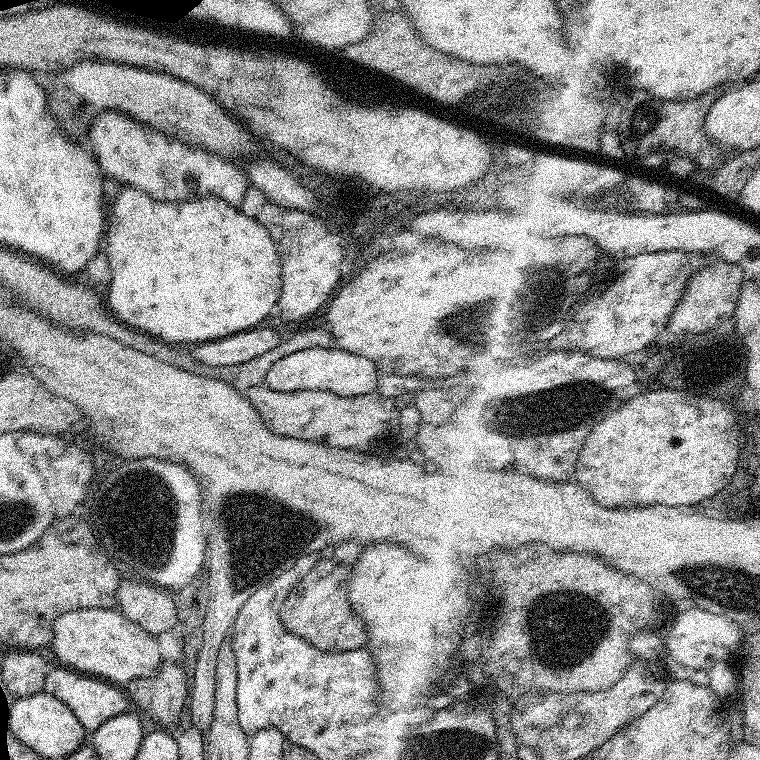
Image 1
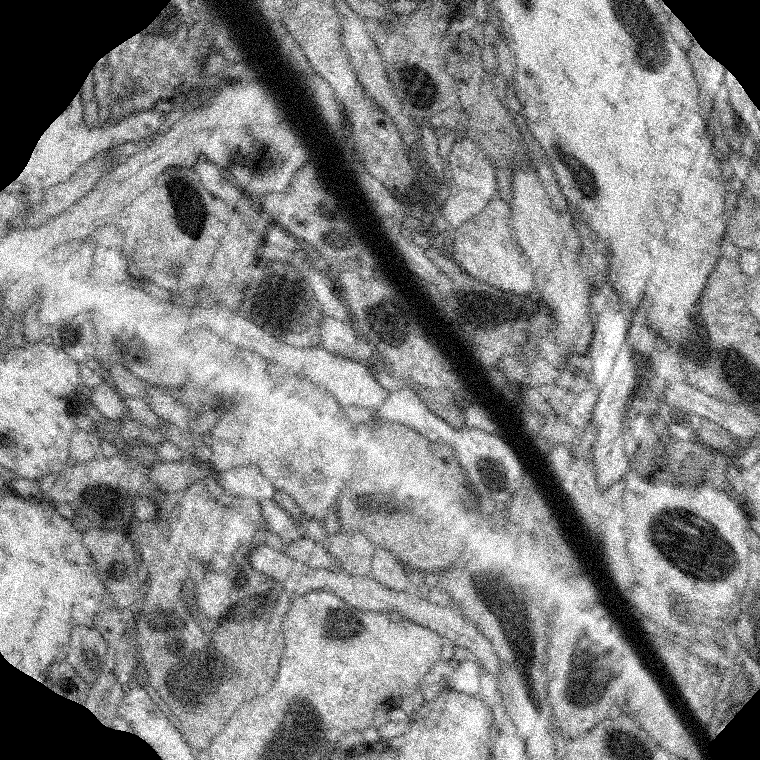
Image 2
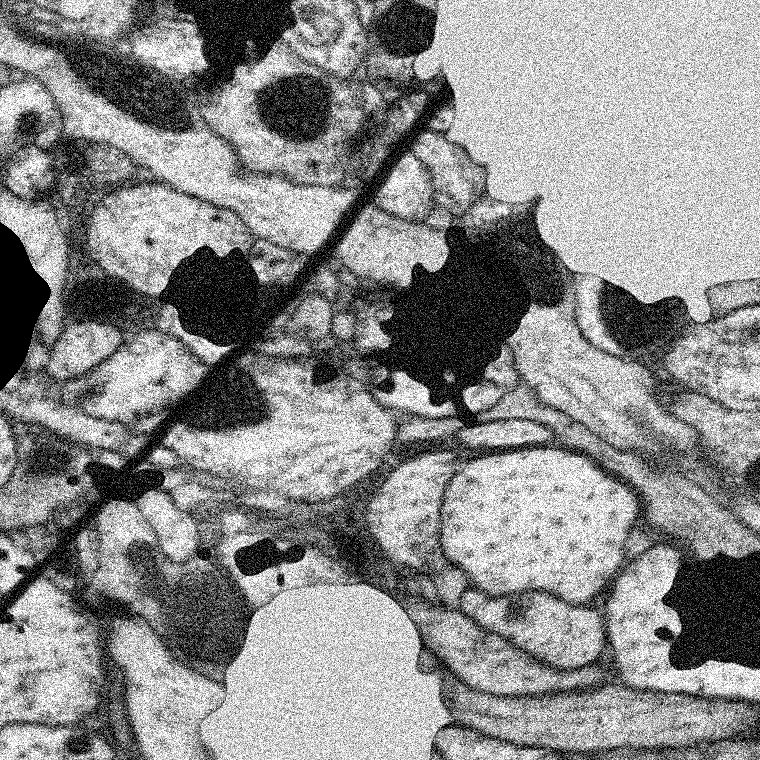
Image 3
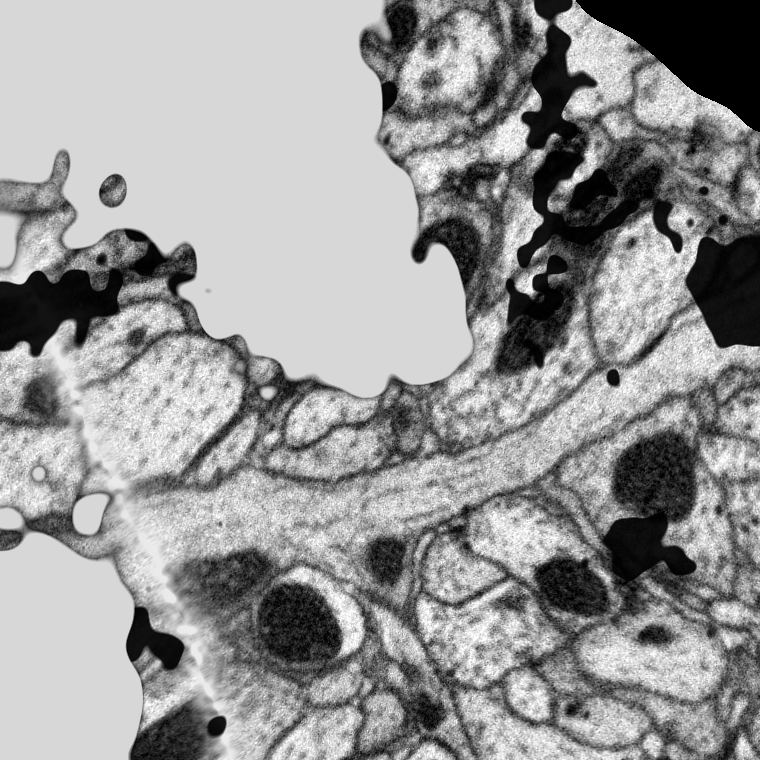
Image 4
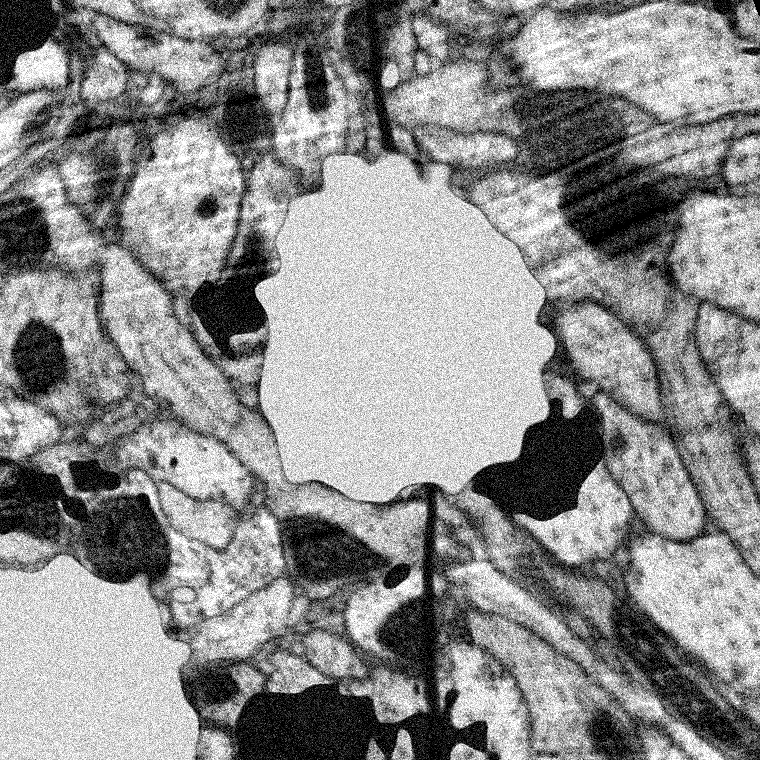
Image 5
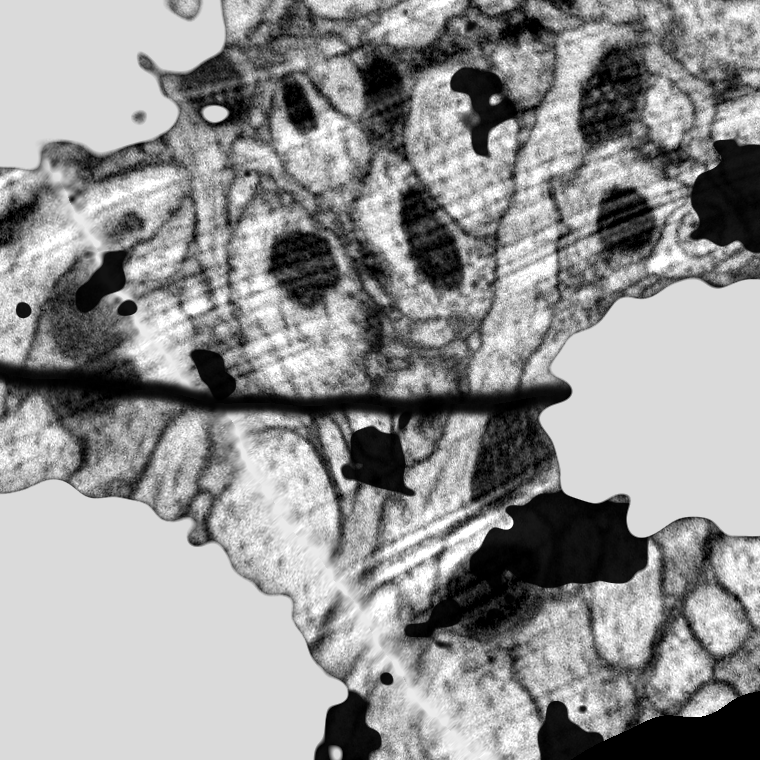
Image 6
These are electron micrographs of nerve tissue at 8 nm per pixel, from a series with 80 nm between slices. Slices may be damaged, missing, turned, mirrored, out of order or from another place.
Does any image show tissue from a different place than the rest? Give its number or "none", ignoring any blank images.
2

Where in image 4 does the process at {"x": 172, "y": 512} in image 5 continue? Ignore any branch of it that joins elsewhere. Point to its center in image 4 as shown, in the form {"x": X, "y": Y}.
{"x": 451, "y": 570}

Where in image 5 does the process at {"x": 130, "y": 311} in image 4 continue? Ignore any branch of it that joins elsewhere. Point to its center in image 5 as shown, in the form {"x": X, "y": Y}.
{"x": 645, "y": 461}

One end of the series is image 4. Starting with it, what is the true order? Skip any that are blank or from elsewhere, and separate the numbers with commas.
4, 1, 3, 6, 5

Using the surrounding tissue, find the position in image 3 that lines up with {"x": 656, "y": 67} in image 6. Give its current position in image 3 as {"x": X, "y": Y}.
{"x": 119, "y": 48}

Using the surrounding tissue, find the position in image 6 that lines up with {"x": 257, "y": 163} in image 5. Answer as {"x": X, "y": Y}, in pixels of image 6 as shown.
{"x": 385, "y": 143}

